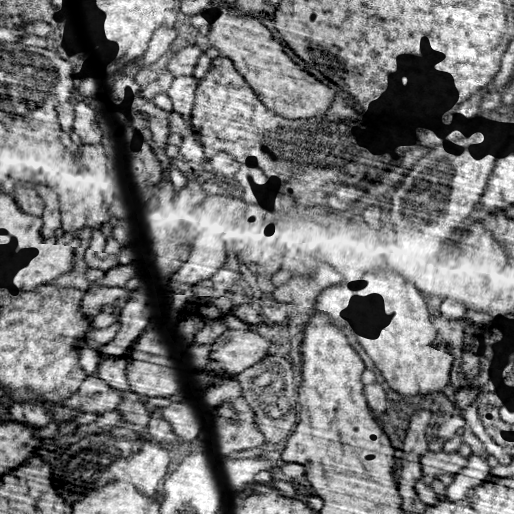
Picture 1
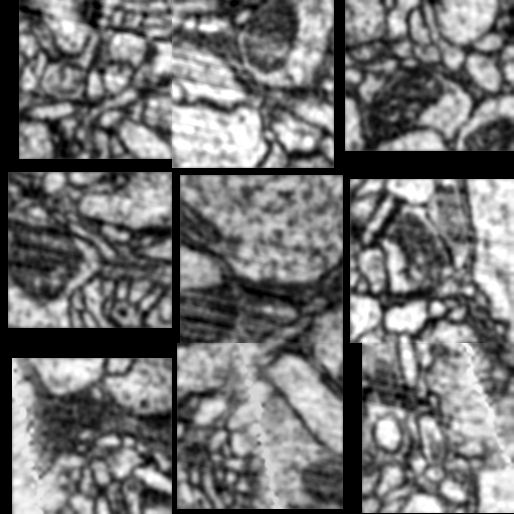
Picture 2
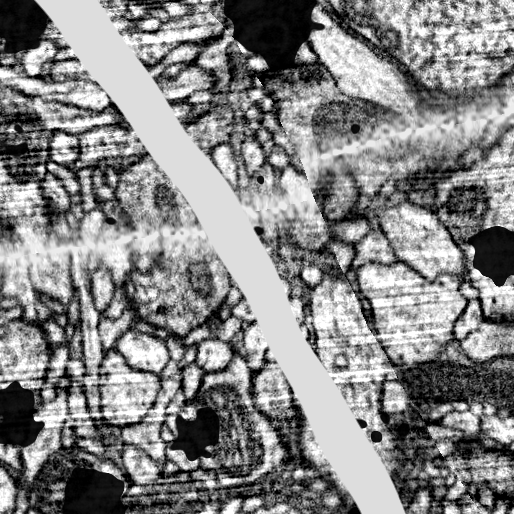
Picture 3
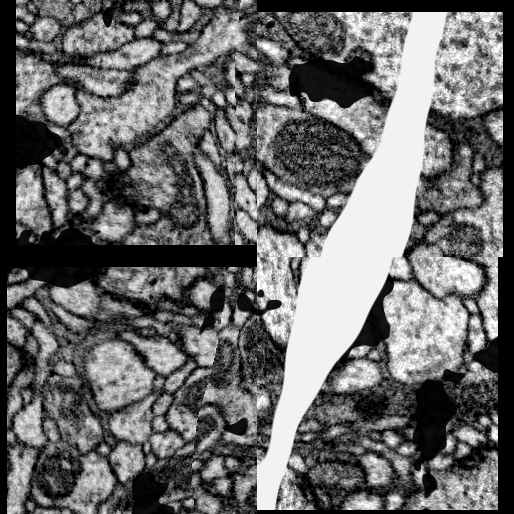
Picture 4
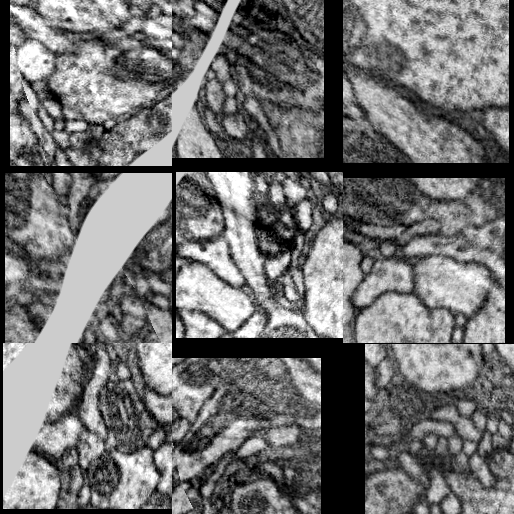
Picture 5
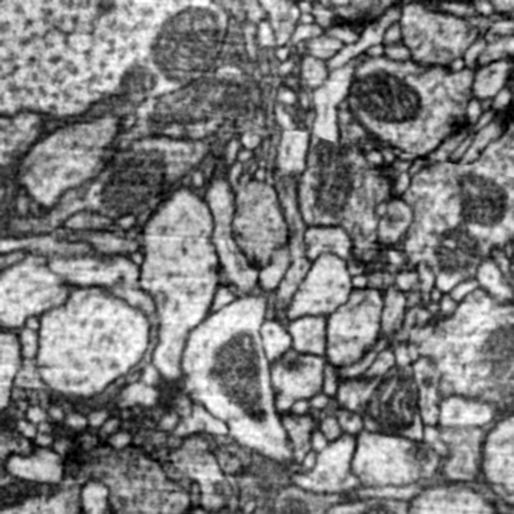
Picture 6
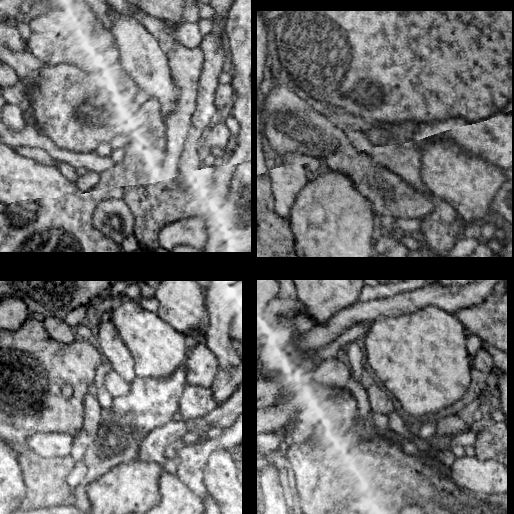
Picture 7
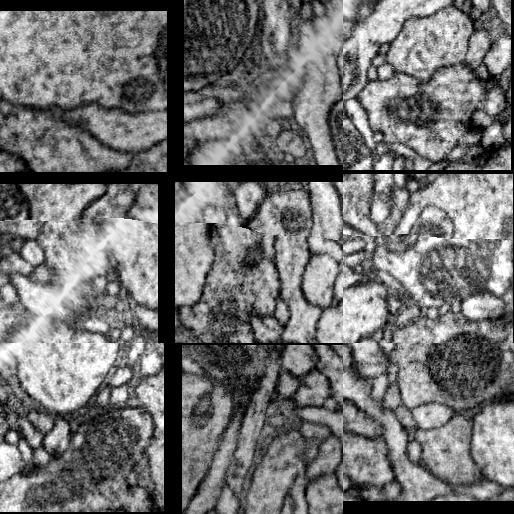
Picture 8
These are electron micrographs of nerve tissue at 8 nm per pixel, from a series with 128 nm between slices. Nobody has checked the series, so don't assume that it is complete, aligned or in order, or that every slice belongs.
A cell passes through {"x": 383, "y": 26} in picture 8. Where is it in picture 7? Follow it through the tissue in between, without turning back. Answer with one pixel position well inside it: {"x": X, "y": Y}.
{"x": 140, "y": 53}

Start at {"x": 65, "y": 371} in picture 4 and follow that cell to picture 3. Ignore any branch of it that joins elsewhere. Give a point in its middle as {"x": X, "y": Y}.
{"x": 76, "y": 369}

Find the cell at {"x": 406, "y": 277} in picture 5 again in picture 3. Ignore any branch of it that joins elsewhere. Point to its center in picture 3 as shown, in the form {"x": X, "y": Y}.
{"x": 375, "y": 247}

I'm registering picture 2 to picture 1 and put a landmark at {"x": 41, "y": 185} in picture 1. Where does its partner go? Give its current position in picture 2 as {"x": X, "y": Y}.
{"x": 34, "y": 23}

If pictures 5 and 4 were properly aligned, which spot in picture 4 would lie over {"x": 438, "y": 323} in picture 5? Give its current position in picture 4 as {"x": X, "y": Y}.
{"x": 457, "y": 311}

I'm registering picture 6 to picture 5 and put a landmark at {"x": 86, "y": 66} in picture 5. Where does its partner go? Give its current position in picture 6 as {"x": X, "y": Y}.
{"x": 424, "y": 101}

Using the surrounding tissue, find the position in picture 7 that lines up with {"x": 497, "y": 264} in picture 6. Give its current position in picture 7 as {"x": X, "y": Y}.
{"x": 8, "y": 291}

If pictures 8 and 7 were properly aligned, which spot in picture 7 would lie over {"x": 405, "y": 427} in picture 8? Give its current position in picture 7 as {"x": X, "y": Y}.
{"x": 88, "y": 457}

